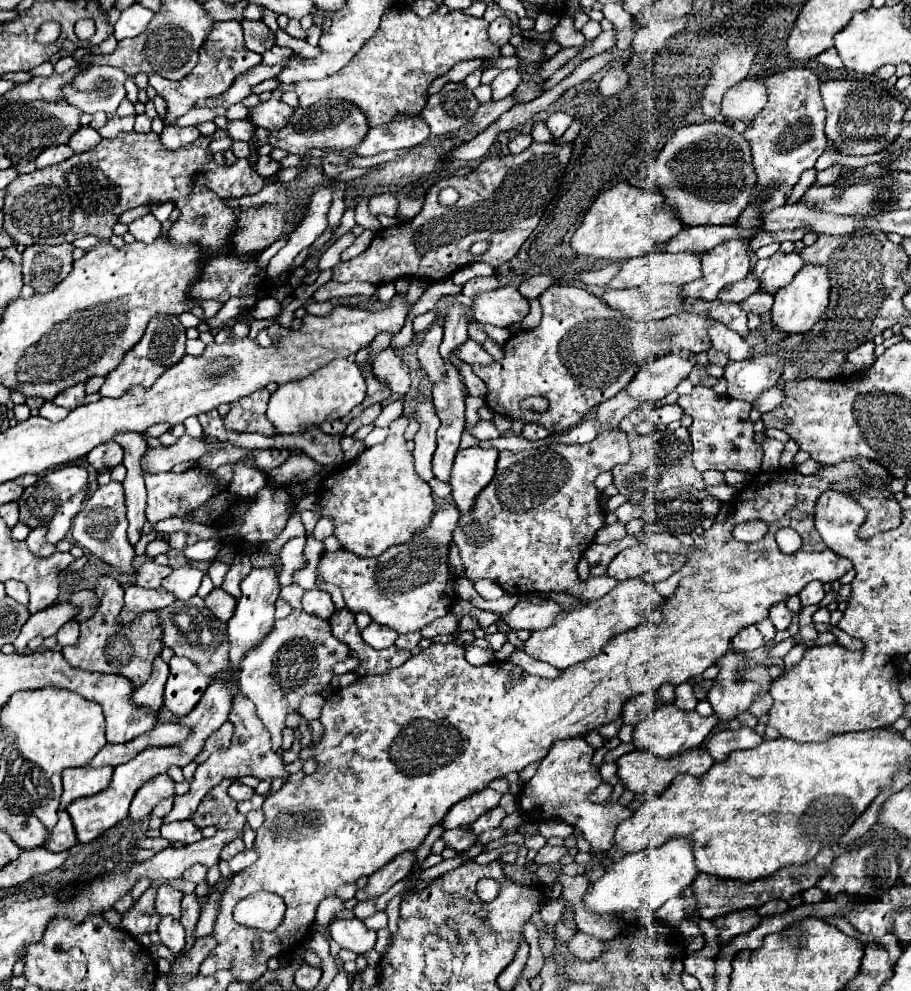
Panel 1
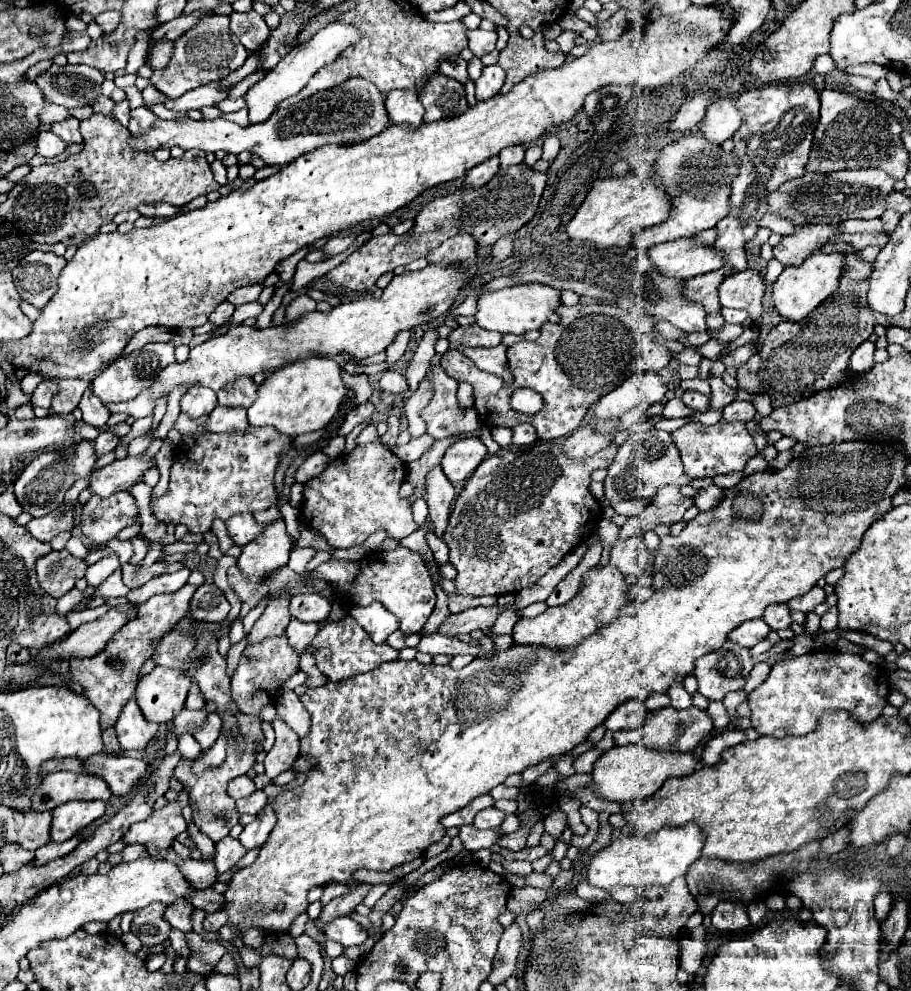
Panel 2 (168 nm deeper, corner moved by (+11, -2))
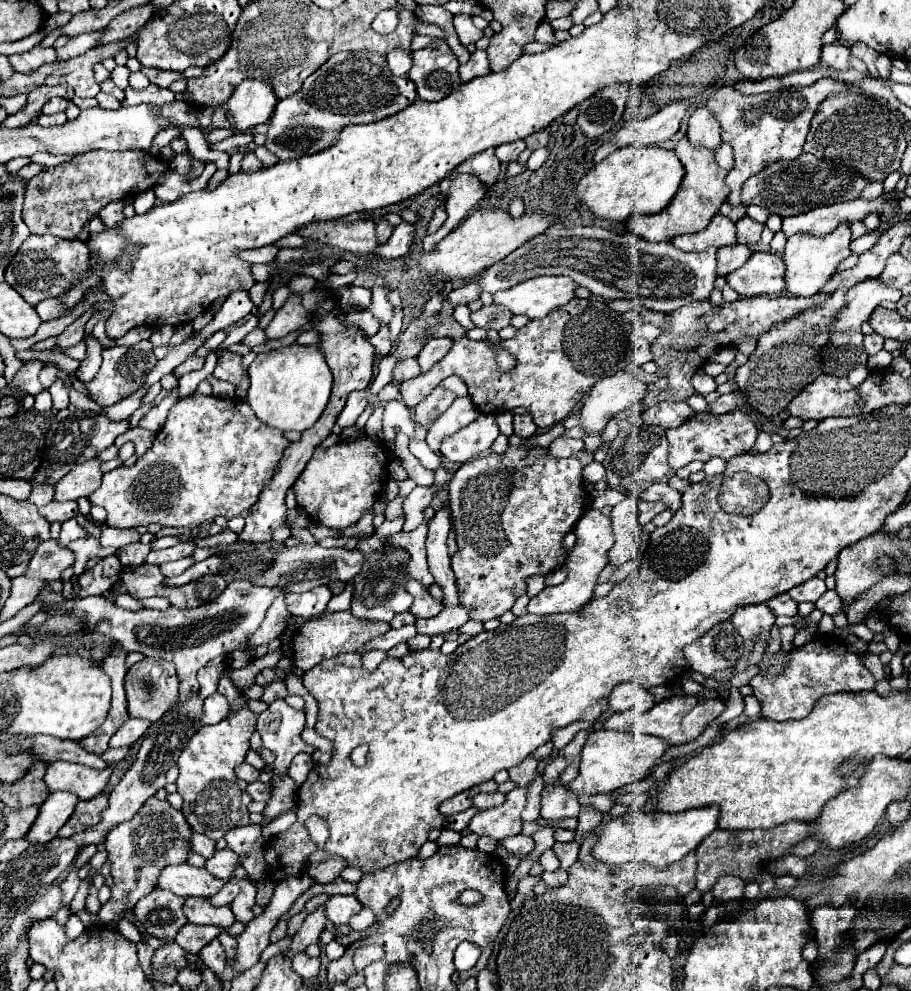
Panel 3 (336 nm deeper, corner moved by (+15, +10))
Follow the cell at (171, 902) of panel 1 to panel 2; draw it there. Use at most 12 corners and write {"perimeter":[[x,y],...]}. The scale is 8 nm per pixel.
{"perimeter":[[192,903],[166,905],[164,919],[180,931],[192,931]]}

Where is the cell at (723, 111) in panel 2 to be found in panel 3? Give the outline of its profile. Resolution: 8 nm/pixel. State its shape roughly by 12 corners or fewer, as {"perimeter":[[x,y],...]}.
{"perimeter":[[706,107],[688,119],[688,141],[720,147],[720,123]]}

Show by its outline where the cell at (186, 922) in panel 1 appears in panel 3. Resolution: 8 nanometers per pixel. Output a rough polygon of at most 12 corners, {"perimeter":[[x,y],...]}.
{"perimeter":[[210,941],[198,955],[214,973],[226,965],[220,941]]}

